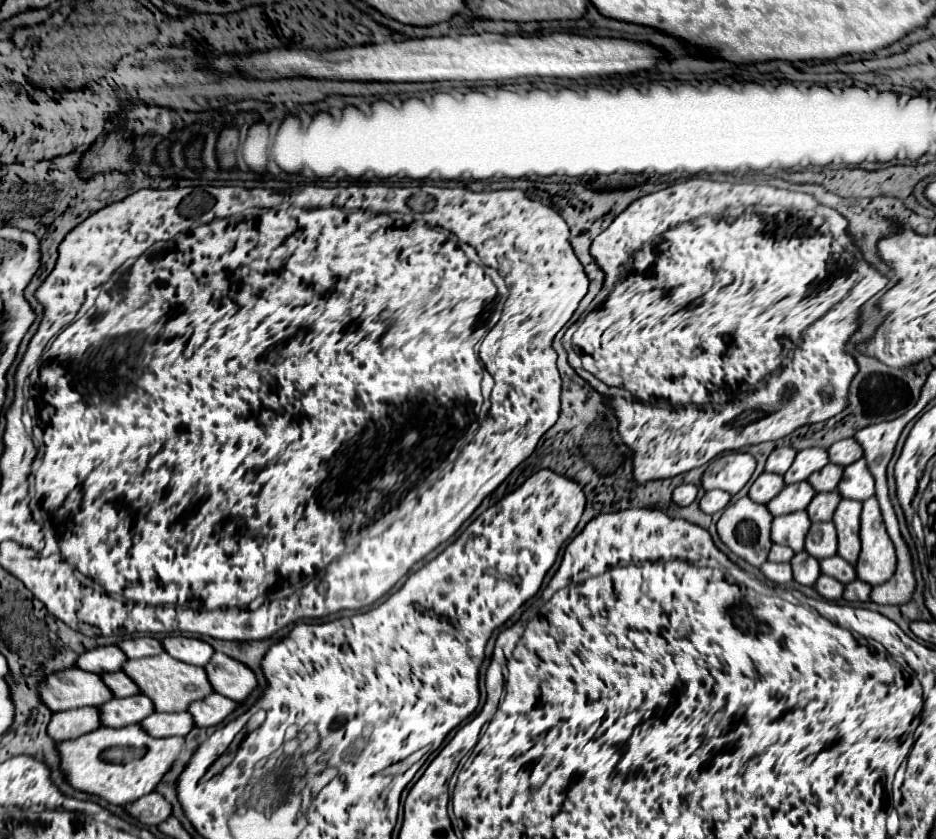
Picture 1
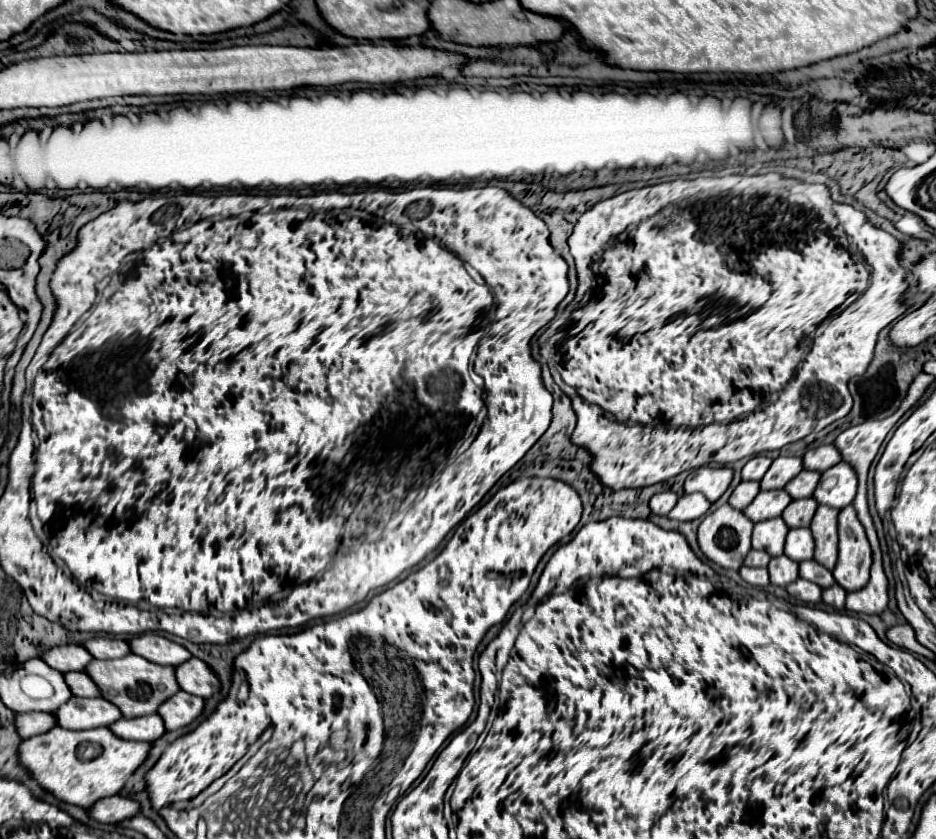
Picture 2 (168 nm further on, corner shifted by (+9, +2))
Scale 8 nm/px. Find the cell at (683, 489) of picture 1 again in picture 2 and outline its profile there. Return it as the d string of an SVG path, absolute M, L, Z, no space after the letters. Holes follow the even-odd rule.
M660 492L660 494L654 494L652 500L650 500L650 510L652 514L658 514L658 516L666 516L674 506L676 506L676 500L678 496L674 492Z

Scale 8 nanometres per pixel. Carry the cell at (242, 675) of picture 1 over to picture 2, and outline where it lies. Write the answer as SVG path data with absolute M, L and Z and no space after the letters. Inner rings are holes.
M190 658L176 666L176 680L180 690L200 698L210 698L220 688L216 674L198 658Z

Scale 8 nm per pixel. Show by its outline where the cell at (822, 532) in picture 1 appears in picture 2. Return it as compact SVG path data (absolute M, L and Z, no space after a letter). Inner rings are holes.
M808 528L790 530L786 536L784 554L794 562L810 560L814 556L814 538L810 536L810 530Z

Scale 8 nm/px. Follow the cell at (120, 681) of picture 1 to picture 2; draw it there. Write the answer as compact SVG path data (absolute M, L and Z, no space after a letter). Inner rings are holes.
M66 672L64 682L74 696L100 696L98 688L94 688L94 682L84 672Z

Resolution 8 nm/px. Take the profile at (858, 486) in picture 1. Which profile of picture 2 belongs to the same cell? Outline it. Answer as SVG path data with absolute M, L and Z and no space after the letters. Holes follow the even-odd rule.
M838 462L820 474L820 482L812 494L818 504L842 510L856 496L856 472L846 462Z

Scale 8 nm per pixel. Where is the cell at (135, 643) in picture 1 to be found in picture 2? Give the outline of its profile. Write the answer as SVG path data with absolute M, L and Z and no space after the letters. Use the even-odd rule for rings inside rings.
M96 636L90 638L86 642L82 642L82 646L94 656L94 658L122 658L126 654L130 654L130 648L124 640L120 638L104 638L104 636Z

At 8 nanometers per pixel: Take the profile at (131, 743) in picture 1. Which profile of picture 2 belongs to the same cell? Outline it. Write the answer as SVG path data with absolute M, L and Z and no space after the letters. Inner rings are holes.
M54 726L46 734L38 734L28 740L22 740L18 748L18 762L22 768L30 772L36 784L42 784L42 788L54 794L58 800L80 808L90 808L90 804L94 804L96 800L118 794L118 790L128 782L130 774L134 774L136 768L146 760L148 752L150 752L150 744L120 740L108 728L74 732L74 730L62 730L60 726ZM80 742L98 744L102 748L102 754L94 760L78 760L76 748Z

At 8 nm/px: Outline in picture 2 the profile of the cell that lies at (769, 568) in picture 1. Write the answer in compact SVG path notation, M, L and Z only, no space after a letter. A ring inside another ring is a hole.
M742 566L738 572L740 572L740 578L744 582L748 582L750 586L766 588L770 584L770 578L768 578L766 568L746 568L746 566Z

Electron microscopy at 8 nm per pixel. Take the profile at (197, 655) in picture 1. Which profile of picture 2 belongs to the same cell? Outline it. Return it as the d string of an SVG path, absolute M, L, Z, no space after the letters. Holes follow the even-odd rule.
M156 634L134 636L128 640L128 646L130 646L132 654L138 654L138 656L142 656L154 664L162 664L162 666L178 666L190 658L190 652L184 646L170 642Z

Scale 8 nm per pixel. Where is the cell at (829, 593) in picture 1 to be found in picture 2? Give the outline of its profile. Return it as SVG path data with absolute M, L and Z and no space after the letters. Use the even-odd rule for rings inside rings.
M796 580L794 584L786 586L788 594L804 604L818 604L820 596L822 596L822 588L818 588L816 584L810 584L808 580Z

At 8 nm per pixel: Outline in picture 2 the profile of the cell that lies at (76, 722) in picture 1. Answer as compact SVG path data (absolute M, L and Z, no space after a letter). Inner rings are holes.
M26 712L26 714L14 714L14 726L22 738L32 738L54 728L56 720L48 712Z

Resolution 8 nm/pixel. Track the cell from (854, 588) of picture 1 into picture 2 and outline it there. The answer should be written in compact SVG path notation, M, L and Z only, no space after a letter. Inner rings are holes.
M834 584L822 592L822 602L826 606L832 606L838 612L844 608L844 600L846 600L846 592L842 592L842 588L838 588L838 584Z

